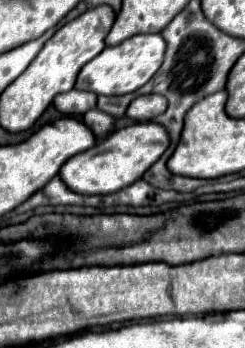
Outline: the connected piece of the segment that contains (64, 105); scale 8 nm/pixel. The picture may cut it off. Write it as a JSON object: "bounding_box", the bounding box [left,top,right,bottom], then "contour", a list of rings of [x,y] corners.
{"bounding_box":[52,89,96,115],"contour":[[[74,89],[68,93],[56,95],[56,99],[52,103],[64,115],[84,115],[86,111],[96,107],[96,95],[92,91]]]}

